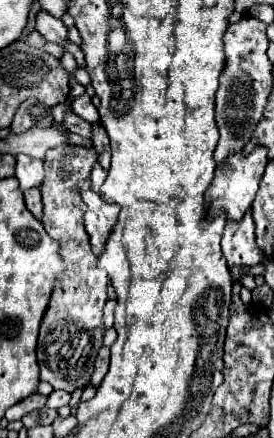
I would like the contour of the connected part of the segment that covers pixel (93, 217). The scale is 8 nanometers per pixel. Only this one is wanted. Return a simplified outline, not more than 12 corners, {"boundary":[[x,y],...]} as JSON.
{"boundary":[[82,185],[84,227],[94,255],[116,221],[118,209]]}

